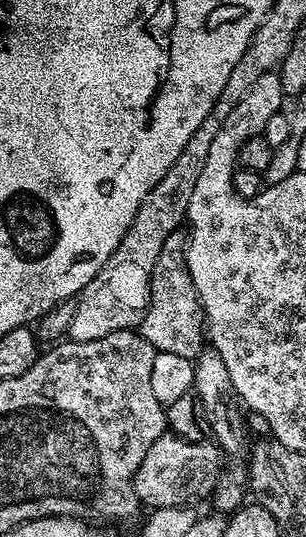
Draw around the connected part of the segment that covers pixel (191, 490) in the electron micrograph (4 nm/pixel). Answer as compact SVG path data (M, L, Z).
M164 434L148 449L140 469L134 475L134 492L139 504L147 508L189 507L198 505L201 499L209 500L214 486L224 470L223 454L217 442L184 441L178 435Z

